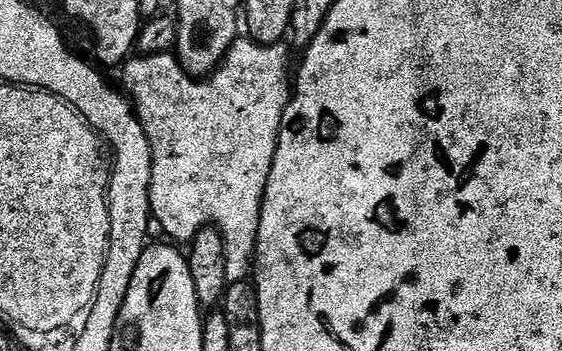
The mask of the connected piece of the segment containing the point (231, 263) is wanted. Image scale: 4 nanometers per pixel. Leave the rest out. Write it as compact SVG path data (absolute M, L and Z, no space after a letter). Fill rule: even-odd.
M239 37L218 70L209 77L189 75L170 53L138 53L127 59L121 68L122 79L126 82L125 94L150 142L150 214L153 222L157 226L159 223L163 233L171 235L175 239L171 240L178 245L189 244L205 227L215 227L226 242L226 270L230 283L247 282L256 263L262 202L272 173L278 131L282 128L282 111L286 108L292 87L292 67L290 71L286 46L285 42L281 42L269 47L255 43L249 37Z

